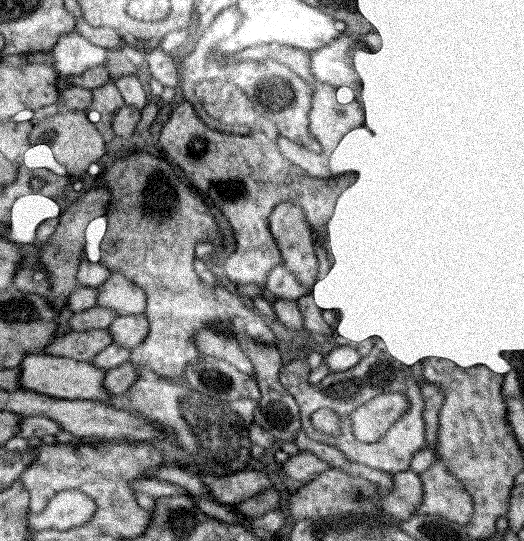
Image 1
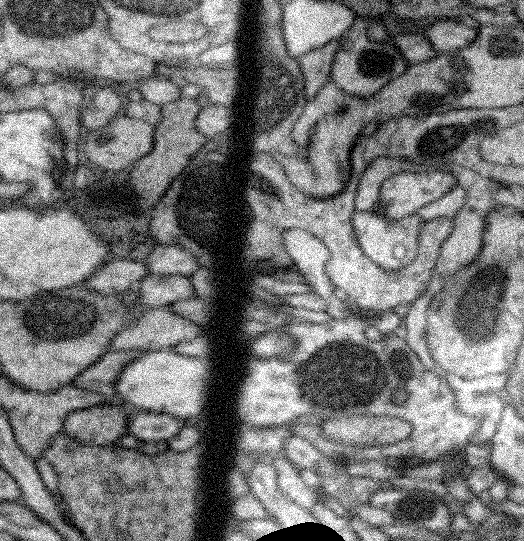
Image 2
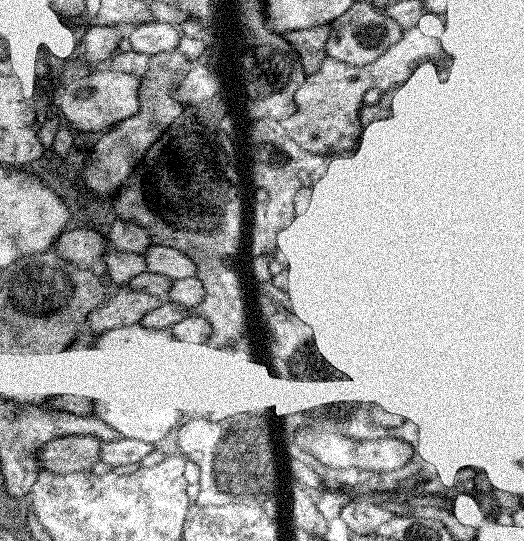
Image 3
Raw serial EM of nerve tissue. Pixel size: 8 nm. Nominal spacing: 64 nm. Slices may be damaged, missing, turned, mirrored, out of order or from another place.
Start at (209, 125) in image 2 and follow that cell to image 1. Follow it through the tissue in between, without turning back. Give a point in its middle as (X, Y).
(125, 122)

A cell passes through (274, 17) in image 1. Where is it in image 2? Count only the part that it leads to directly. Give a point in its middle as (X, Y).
(309, 24)

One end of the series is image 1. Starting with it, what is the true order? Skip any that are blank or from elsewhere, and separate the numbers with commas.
1, 3, 2

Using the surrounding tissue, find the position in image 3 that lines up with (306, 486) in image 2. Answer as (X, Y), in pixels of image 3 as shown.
(323, 515)

